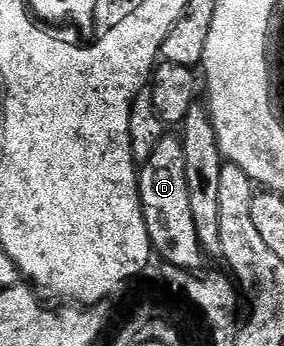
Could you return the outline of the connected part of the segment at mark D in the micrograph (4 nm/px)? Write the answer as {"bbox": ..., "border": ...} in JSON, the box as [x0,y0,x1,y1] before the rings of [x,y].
{"bbox":[138,134,205,271],"border":[[[165,134],[150,158],[142,163],[138,173],[138,190],[150,247],[154,253],[159,253],[163,262],[170,266],[198,271],[205,256],[198,240],[195,220],[192,219],[191,204],[188,203],[184,153],[176,135]]]}

